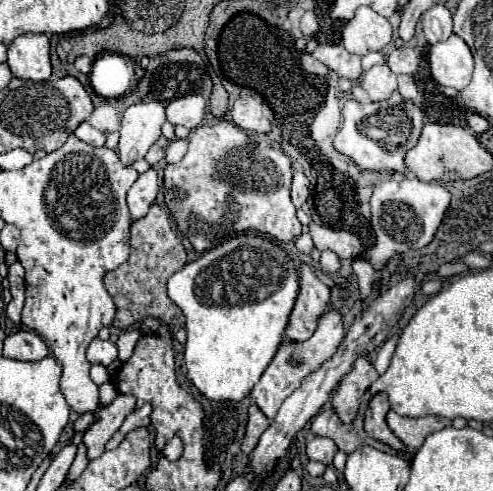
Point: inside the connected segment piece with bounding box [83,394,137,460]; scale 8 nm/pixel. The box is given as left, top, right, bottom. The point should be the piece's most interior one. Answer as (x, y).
(109, 418)

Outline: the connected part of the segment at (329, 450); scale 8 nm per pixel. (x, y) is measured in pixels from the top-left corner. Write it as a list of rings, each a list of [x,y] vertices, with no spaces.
[[[315,436],[315,438],[307,444],[307,456],[309,456],[309,460],[323,462],[325,466],[331,466],[335,452],[337,452],[337,446],[335,446],[335,442],[333,442],[331,438]]]

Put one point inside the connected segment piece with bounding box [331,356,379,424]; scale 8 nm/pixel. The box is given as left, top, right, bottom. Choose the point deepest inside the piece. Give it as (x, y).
(345, 400)

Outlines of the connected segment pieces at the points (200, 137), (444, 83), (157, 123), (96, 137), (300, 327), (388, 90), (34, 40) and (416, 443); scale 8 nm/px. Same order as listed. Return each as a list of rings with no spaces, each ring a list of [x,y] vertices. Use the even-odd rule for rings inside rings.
[[[221,120],[213,126],[199,126],[191,130],[185,158],[165,168],[165,204],[171,210],[177,228],[189,238],[197,252],[207,252],[223,240],[247,230],[263,232],[277,242],[293,242],[301,234],[301,222],[289,196],[291,176],[291,160],[283,150],[273,146],[257,148],[245,130]]]
[[[453,34],[447,40],[431,46],[429,66],[433,78],[442,87],[454,88],[458,94],[471,82],[473,54],[467,48],[465,40]]]
[[[139,102],[129,106],[121,118],[121,140],[117,146],[123,164],[131,166],[143,158],[161,136],[165,108],[159,102]]]
[[[89,122],[79,124],[79,126],[77,126],[77,130],[75,130],[75,136],[77,136],[77,138],[81,138],[83,142],[91,144],[91,146],[97,146],[97,148],[101,148],[101,146],[105,144],[105,134],[103,134],[103,132],[99,132],[99,130],[95,130]]]
[[[305,262],[299,264],[299,294],[289,316],[285,338],[307,340],[317,328],[319,316],[329,306],[329,288],[315,276],[313,268]]]
[[[387,64],[373,66],[371,70],[365,72],[361,86],[373,102],[387,100],[397,90],[397,76],[387,68]]]
[[[23,34],[17,36],[9,44],[9,60],[11,72],[17,78],[41,82],[51,76],[49,62],[49,38],[47,34]]]
[[[390,410],[386,417],[387,424],[393,434],[411,450],[421,448],[423,440],[437,430],[443,430],[451,426],[451,420],[441,418],[441,416],[425,416],[421,418],[407,418],[399,416],[393,410]]]

